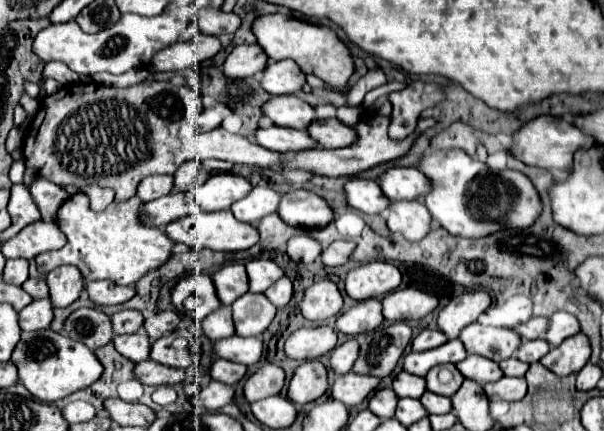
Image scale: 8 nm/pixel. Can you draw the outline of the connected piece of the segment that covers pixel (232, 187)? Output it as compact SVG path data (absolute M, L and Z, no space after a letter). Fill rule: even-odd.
M217 173L211 175L207 185L201 185L199 189L187 191L187 199L199 201L199 205L205 211L221 211L229 209L235 201L243 199L251 191L251 183L235 173Z

